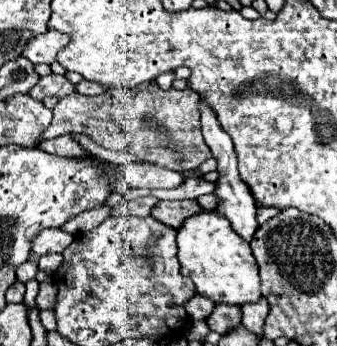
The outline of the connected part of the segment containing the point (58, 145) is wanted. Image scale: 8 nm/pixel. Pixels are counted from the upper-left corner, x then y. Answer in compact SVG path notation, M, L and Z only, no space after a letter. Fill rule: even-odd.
M58 136L52 140L42 140L38 146L46 152L60 154L60 156L76 156L76 158L88 156L88 152L82 150L82 146L76 140L72 140L72 136Z

